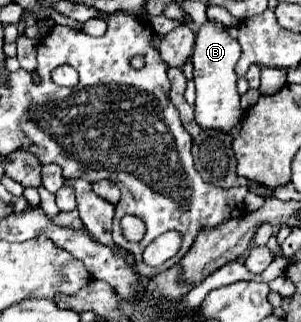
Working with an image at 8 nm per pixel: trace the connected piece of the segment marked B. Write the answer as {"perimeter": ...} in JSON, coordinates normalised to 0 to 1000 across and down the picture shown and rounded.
{"perimeter":[[[694,62],[648,118],[648,155],[635,193],[648,205],[648,267],[654,267],[654,311],[648,311],[648,379],[674,404],[721,404],[721,410],[767,410],[774,391],[801,373],[807,335],[794,323],[787,286],[787,230],[781,199],[801,174],[794,130],[754,106],[754,87],[728,68]]]}

